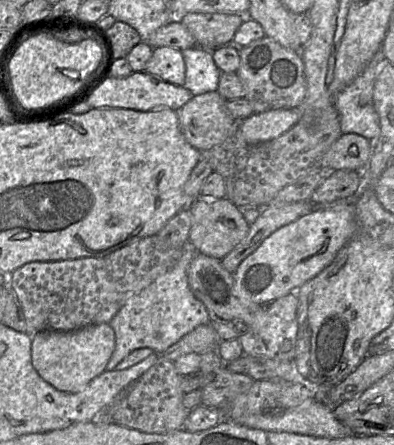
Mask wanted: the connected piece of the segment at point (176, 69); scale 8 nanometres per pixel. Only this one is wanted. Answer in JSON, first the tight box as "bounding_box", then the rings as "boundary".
{"bounding_box":[144,47,186,86],"boundary":[[[172,47],[154,48],[144,71],[171,84],[183,86],[186,66],[182,52]]]}

